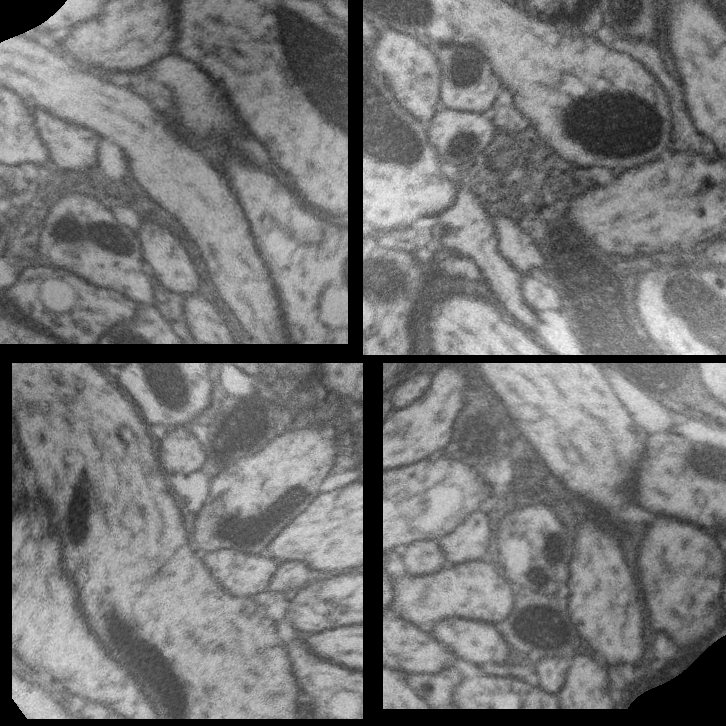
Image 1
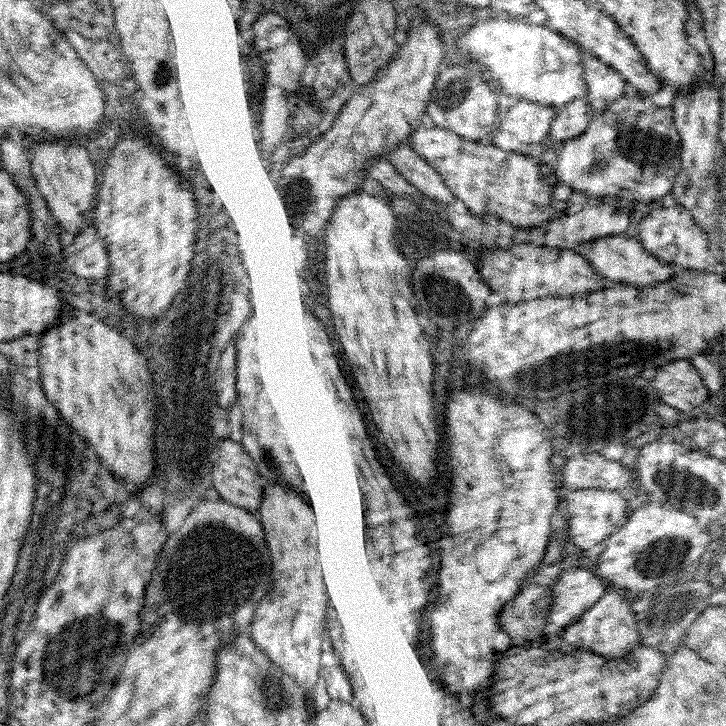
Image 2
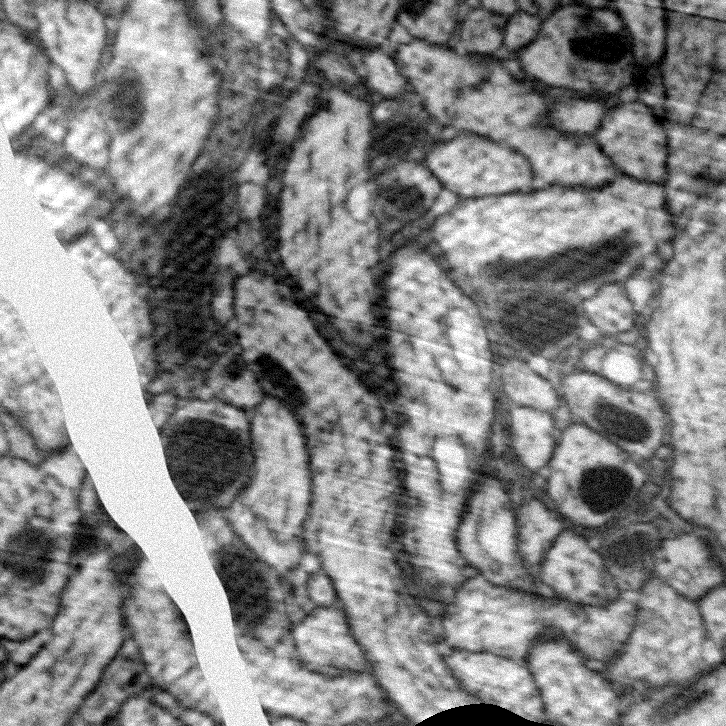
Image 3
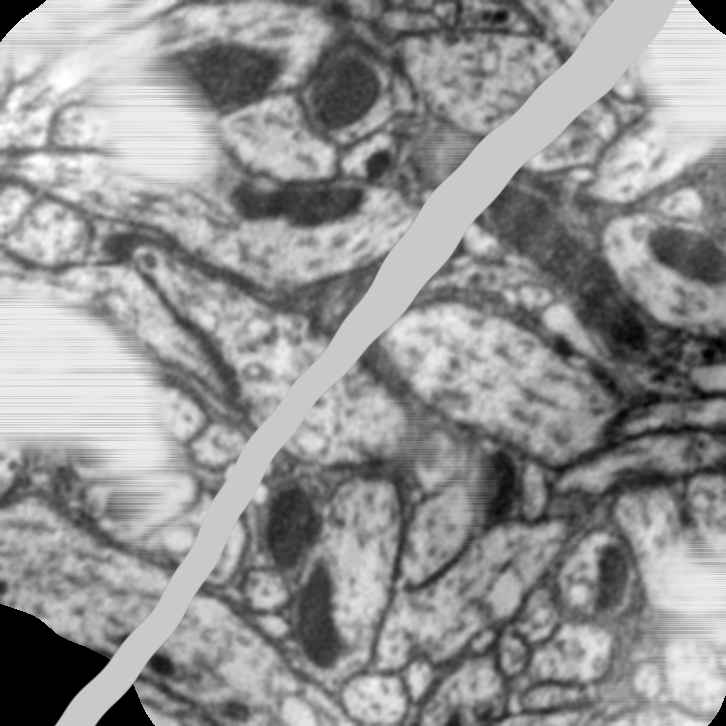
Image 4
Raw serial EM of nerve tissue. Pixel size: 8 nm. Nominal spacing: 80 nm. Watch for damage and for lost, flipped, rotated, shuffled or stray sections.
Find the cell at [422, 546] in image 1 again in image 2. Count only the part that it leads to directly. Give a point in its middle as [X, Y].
[572, 120]

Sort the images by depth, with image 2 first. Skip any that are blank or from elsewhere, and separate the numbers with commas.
2, 3, 4, 1

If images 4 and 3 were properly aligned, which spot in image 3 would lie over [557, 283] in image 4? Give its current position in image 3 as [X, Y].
[228, 187]

